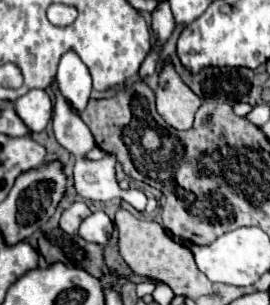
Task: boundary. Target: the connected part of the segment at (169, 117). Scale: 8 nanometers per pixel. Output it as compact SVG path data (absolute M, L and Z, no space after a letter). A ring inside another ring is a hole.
M166 60L158 76L158 90L156 90L158 114L172 128L188 130L192 128L192 120L200 104L202 104L200 98L176 74L172 60Z

